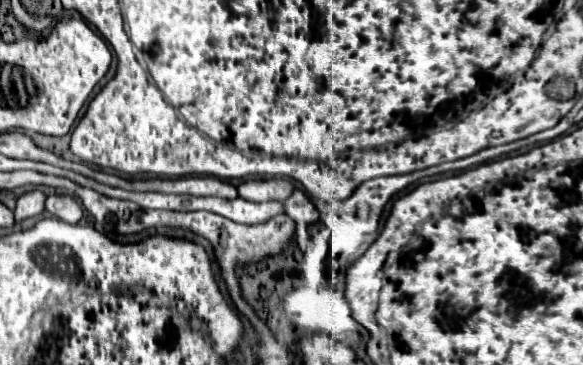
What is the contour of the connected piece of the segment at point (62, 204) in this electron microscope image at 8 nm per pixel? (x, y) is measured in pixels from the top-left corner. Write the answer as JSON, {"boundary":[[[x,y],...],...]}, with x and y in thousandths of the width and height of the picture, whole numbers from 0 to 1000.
{"boundary":[[[106,532],[82,537],[79,575],[89,592],[96,592],[96,597],[117,608],[117,614],[130,614],[141,597],[141,581],[144,581],[141,559],[127,537],[106,537]]]}

